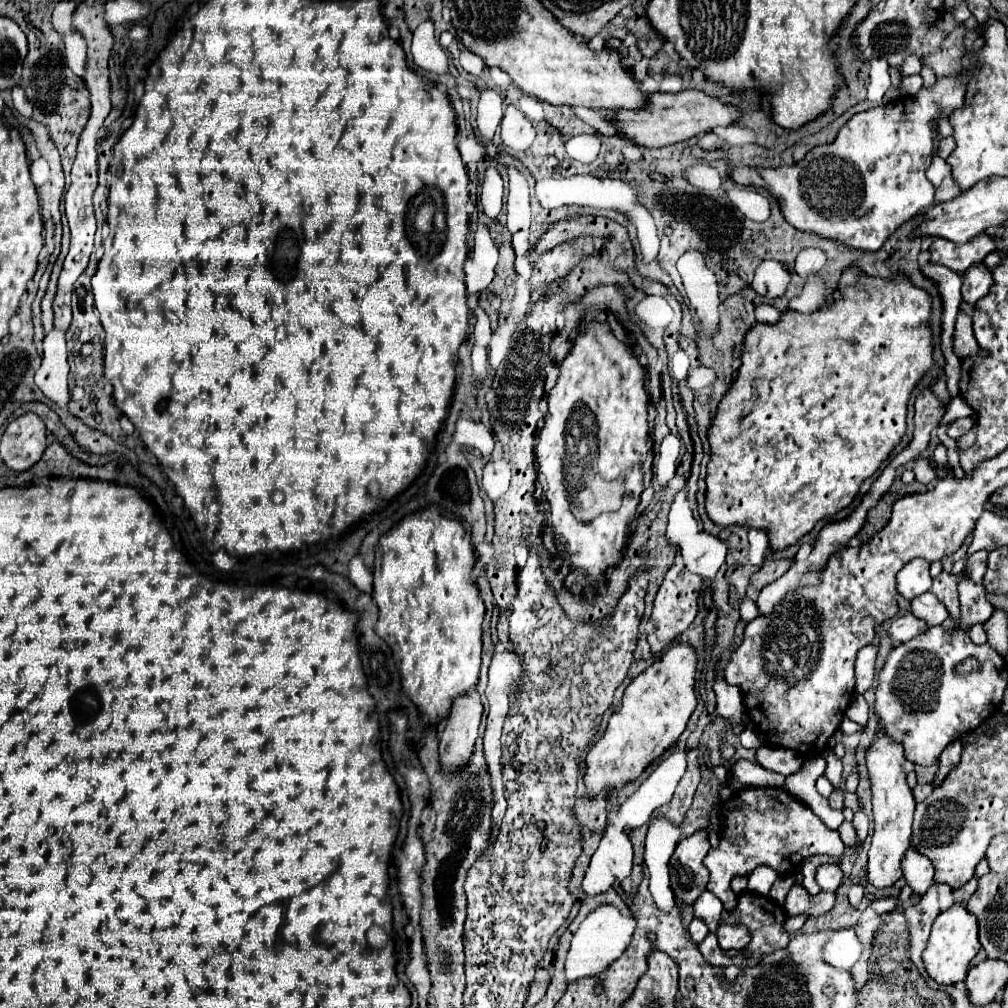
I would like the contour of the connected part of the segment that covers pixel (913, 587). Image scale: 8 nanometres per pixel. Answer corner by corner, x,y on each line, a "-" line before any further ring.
912,559
898,571
896,581
898,581
898,593
904,595
906,599
926,593
932,583
930,563
926,559

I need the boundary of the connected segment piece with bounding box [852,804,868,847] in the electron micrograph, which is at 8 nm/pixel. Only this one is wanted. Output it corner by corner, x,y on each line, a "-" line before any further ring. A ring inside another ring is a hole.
861,805
859,809
854,813
854,829
856,829
856,835
858,835
858,847
864,843
866,835
868,835
868,817
862,813

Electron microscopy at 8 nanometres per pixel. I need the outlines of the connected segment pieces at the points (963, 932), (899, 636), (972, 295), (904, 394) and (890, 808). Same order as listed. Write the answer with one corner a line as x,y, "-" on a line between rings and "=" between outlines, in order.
964,901
964,903
954,903
952,907
948,907
946,911
938,915
938,919
932,925
932,935
930,935
930,941
922,959
932,979
936,979
942,985
952,985
966,979
970,961
974,959
978,949
980,949
978,919
966,909
966,901
=
908,613
904,617
894,619
892,625
890,625
890,629
888,629
888,633
890,633
894,645
900,645
900,643
906,643
908,639
918,637
926,629
928,629
928,625
922,619
918,619
916,615
=
976,263
964,275
962,299
970,305
976,305
976,301
982,299
982,295
986,295
990,291
990,287
992,287
992,273
988,271
988,267
984,263
=
850,265
844,269
838,289
838,297
834,297
826,307
812,311
812,313
798,313
798,311
784,311
776,323
756,323
746,339
744,339
744,353
742,353
742,367
738,369
738,375
732,383
732,389
722,397
716,417
712,419
712,427
708,431
712,457
708,463
708,477
706,477
706,511
708,517
720,525
748,525
766,529
770,535
770,547
772,549
784,549
788,545
794,545
798,539
802,539
806,533
812,531
816,521
824,519
826,515
834,515
840,509
848,507
852,499
856,497
860,485
864,479
872,477
876,469
888,459
892,449
902,441
906,433
906,415
908,415
908,401
918,385
918,381
934,367
932,351
934,351
934,337
930,327
930,315
932,315
932,297
926,289
920,289
912,285
912,281
900,273
892,279
872,277
860,271
858,265
=
880,731
874,743
866,751
866,769
872,791
872,813
874,813
874,835
868,851
868,883
874,887
890,887
902,877
900,861
910,847
912,817
914,817
914,797
906,783
904,771
904,747
896,743
890,735

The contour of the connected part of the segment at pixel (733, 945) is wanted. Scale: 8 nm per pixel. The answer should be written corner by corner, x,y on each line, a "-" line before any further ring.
720,925
716,935
722,949
744,949
750,943
750,933
742,925

